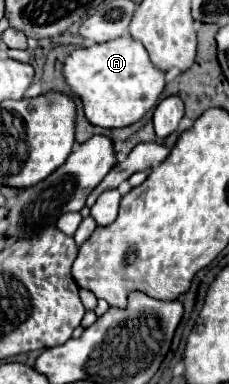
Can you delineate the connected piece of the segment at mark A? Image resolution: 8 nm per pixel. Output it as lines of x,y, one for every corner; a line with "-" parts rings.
122,36
112,42
94,44
90,48
76,48
66,56
62,74
66,84
70,86
70,92
80,98
86,120
92,126
100,128
124,128
138,122
156,104
160,92
164,90
164,78
166,78
162,70
156,70
156,66
152,66
142,42
136,42
132,36

